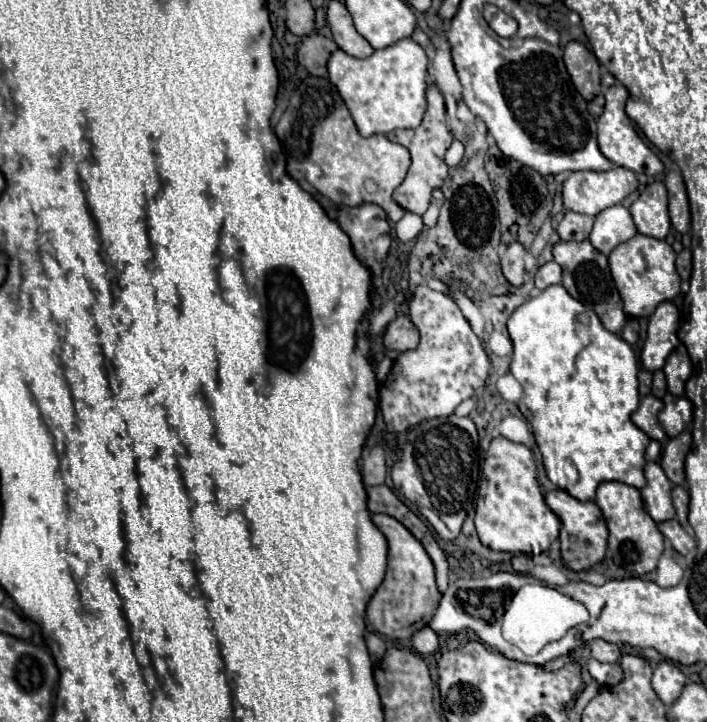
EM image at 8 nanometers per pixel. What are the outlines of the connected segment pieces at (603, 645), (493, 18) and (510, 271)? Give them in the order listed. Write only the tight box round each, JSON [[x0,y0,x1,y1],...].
[[591,640,621,662],[483,4,517,38],[501,242,525,286]]

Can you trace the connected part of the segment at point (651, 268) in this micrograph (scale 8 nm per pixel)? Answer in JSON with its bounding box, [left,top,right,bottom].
[609,234,681,316]

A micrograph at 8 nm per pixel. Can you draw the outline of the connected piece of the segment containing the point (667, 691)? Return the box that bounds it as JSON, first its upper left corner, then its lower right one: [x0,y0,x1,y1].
[653,662,685,706]

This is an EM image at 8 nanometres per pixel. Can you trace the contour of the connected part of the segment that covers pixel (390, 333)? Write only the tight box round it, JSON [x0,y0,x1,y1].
[383,316,419,352]

